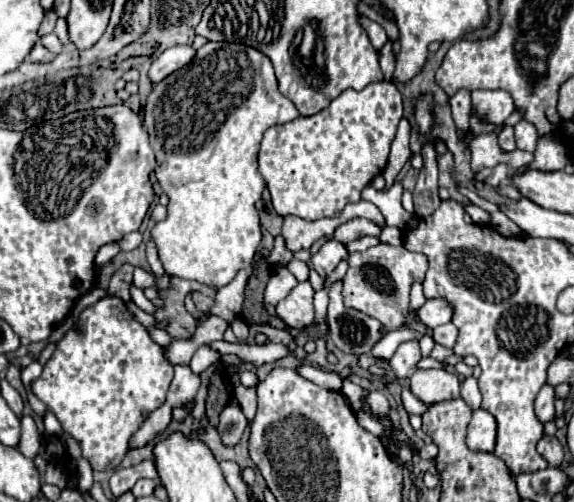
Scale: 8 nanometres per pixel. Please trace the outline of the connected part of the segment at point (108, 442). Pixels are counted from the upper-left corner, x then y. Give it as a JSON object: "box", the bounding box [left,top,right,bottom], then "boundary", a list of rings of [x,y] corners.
{"box":[32,295,174,471],"boundary":[[[108,295],[80,313],[80,329],[70,329],[58,341],[42,375],[32,381],[32,393],[48,405],[64,433],[70,433],[80,441],[82,455],[90,461],[94,471],[114,471],[128,453],[128,441],[146,413],[158,409],[158,405],[166,401],[172,375],[174,369],[164,359],[160,347],[144,333],[144,327],[136,333],[136,319],[128,311],[122,311],[122,301],[118,297]]]}

